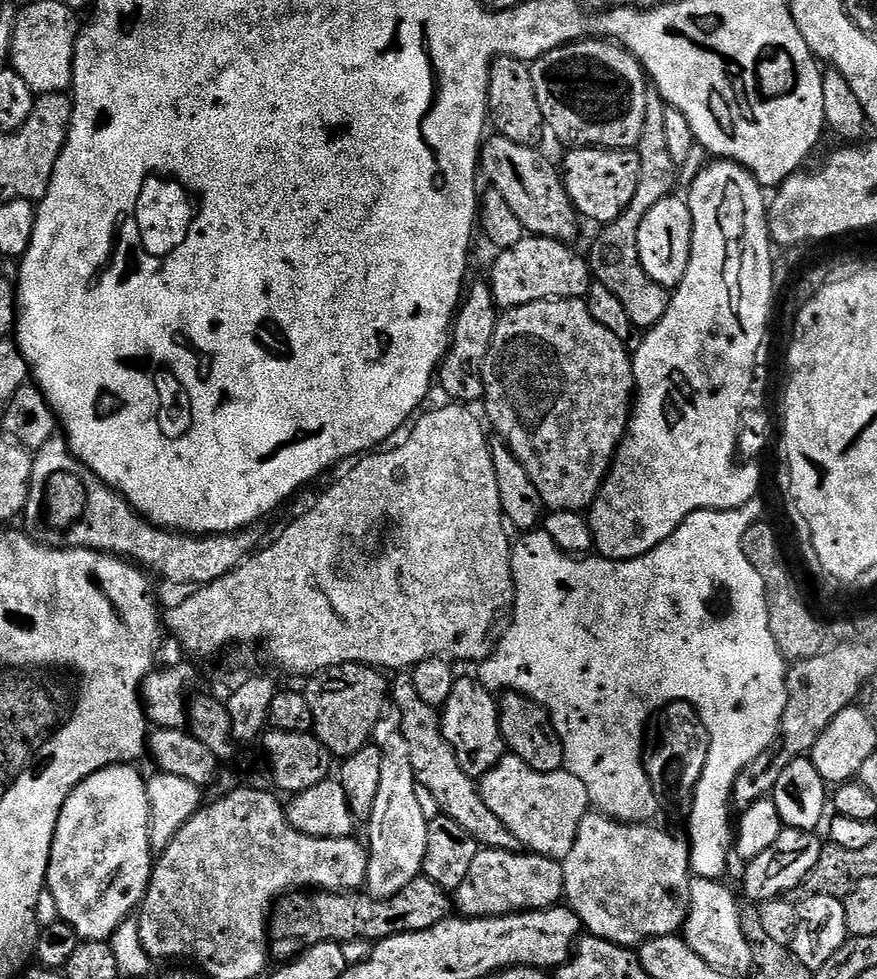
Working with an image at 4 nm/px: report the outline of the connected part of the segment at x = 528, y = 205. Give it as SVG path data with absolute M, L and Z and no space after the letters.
M499 134L489 135L480 150L479 171L483 179L485 176L489 180L487 183L506 198L518 222L522 222L525 233L571 245L572 239L580 232L581 217L564 189L561 169L543 160L536 150L531 144L510 142L510 138Z

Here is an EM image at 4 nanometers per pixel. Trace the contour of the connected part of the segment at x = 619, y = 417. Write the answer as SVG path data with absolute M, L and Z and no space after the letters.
M539 300L530 302L526 306L509 308L497 319L494 338L490 342L490 350L486 354L484 363L484 398L483 407L488 407L487 423L496 427L495 435L508 444L508 448L516 456L518 462L525 467L530 482L538 488L542 502L551 506L553 511L570 510L583 513L592 507L596 497L604 486L604 479L608 477L608 469L616 458L616 451L624 441L624 433L628 431L628 417L634 403L634 389L636 379L632 373L632 356L626 349L625 341L614 338L606 326L602 326L590 314L587 303L578 300Z

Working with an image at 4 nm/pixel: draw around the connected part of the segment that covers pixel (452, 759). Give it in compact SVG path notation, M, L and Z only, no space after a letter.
M400 674L390 688L390 700L395 711L402 718L402 733L406 736L407 745L410 746L411 765L414 766L416 783L426 793L432 795L432 800L437 804L443 815L450 817L472 836L480 846L497 848L507 852L521 851L521 844L510 830L506 830L506 822L486 806L482 798L477 781L462 770L450 742L446 742L443 730L440 729L441 713L422 700L418 690L414 690L412 677Z

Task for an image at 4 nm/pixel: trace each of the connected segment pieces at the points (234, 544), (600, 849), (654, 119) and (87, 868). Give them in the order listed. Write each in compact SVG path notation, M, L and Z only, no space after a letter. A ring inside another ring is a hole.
M57 434L46 442L32 458L32 485L30 494L56 492L56 506L52 518L58 518L58 502L86 502L86 488L90 486L90 506L86 522L82 524L82 538L64 542L64 548L90 548L95 552L110 552L141 568L153 577L161 576L172 584L203 586L214 582L217 574L230 574L243 560L257 551L255 531L227 532L224 536L193 536L190 532L174 532L159 528L136 512L123 496L97 476L89 475L77 456L73 456L68 441ZM56 488L56 490L42 490Z
M589 810L578 826L574 846L562 861L564 865L564 900L567 907L578 914L581 925L599 939L635 949L647 940L677 935L684 927L685 905L676 901L672 891L689 883L690 848L683 839L675 840L660 828L651 828L648 822L625 824L613 820L603 812Z
M649 91L646 98L646 120L642 122L642 138L638 138L634 151L642 162L642 170L638 170L638 190L634 190L634 198L630 198L630 206L614 222L603 225L599 229L600 237L592 244L590 267L595 283L606 286L618 302L630 314L633 329L647 330L652 328L666 314L670 299L669 289L654 282L639 260L638 230L649 210L658 202L677 191L678 167L670 158L669 144L665 135L666 105L660 93Z
M111 764L109 768L98 770L90 774L80 785L72 791L70 798L62 806L62 814L58 818L58 826L54 830L54 842L50 850L50 862L48 863L48 879L46 881L46 892L56 903L56 912L63 923L74 926L74 930L79 934L81 940L106 940L111 941L112 936L122 926L124 920L129 919L139 909L143 900L148 883L152 877L152 865L154 863L154 853L148 844L148 827L150 826L150 798L148 797L148 785L145 777L140 777L140 772L132 764Z

